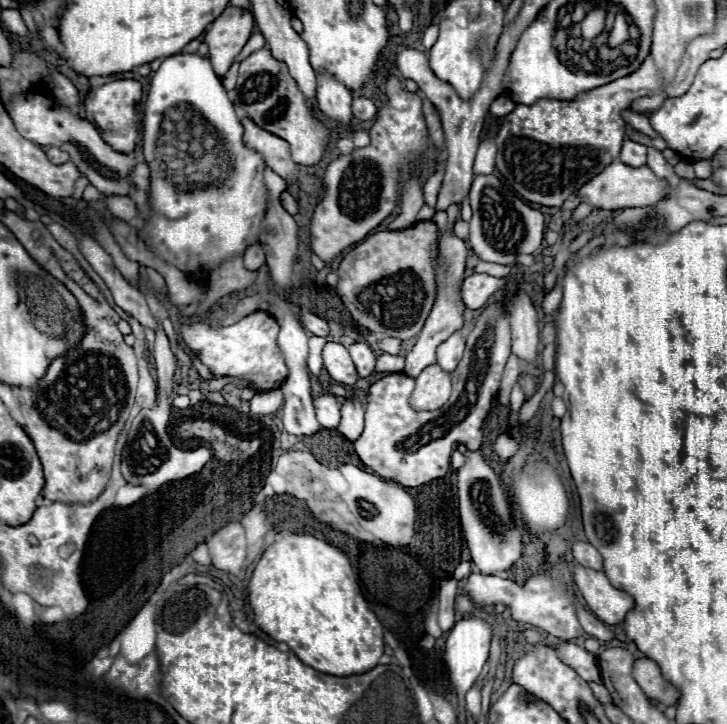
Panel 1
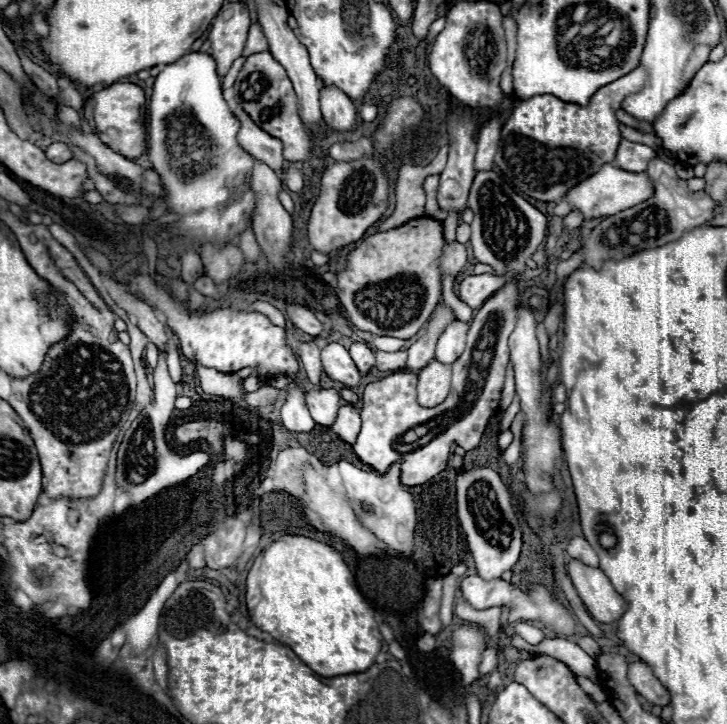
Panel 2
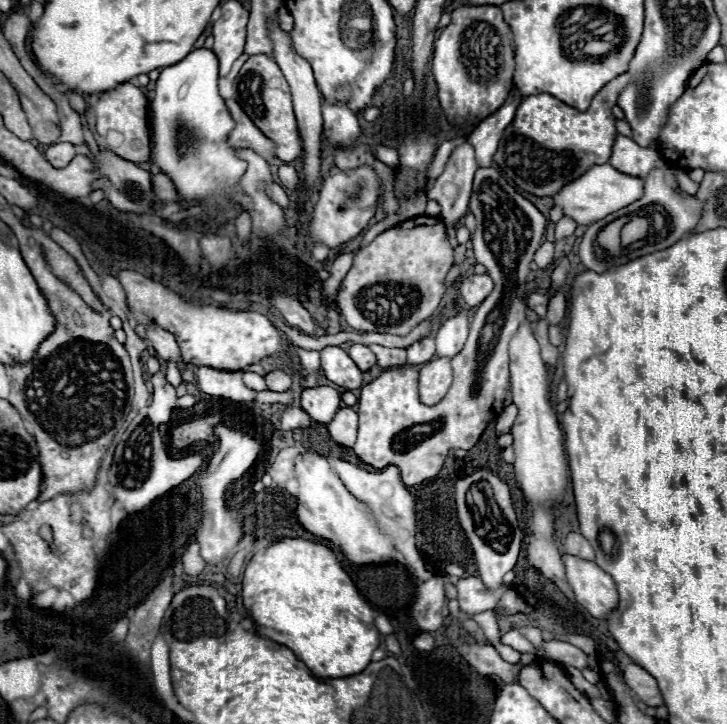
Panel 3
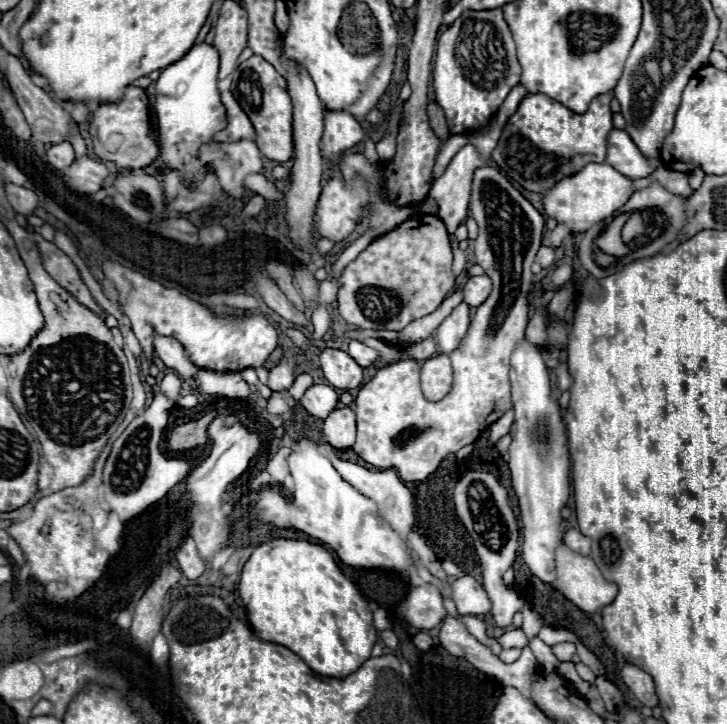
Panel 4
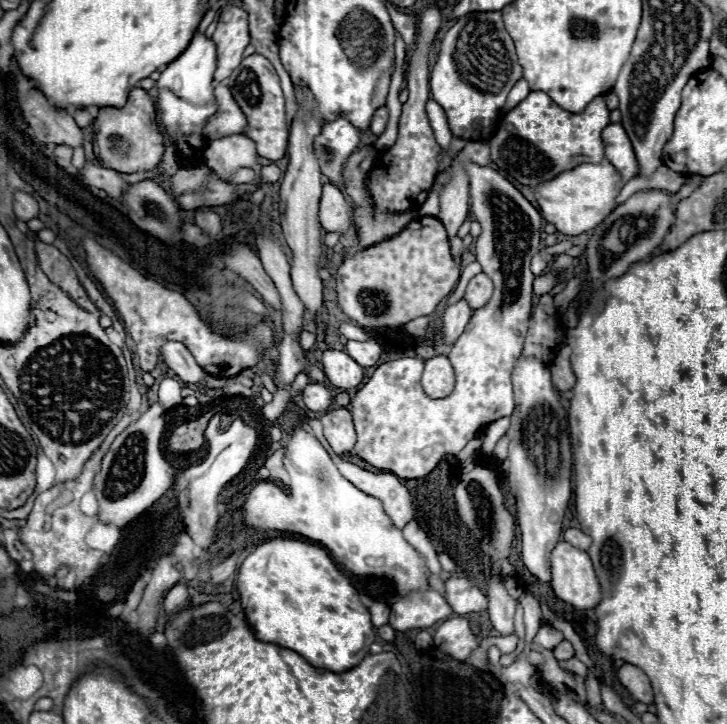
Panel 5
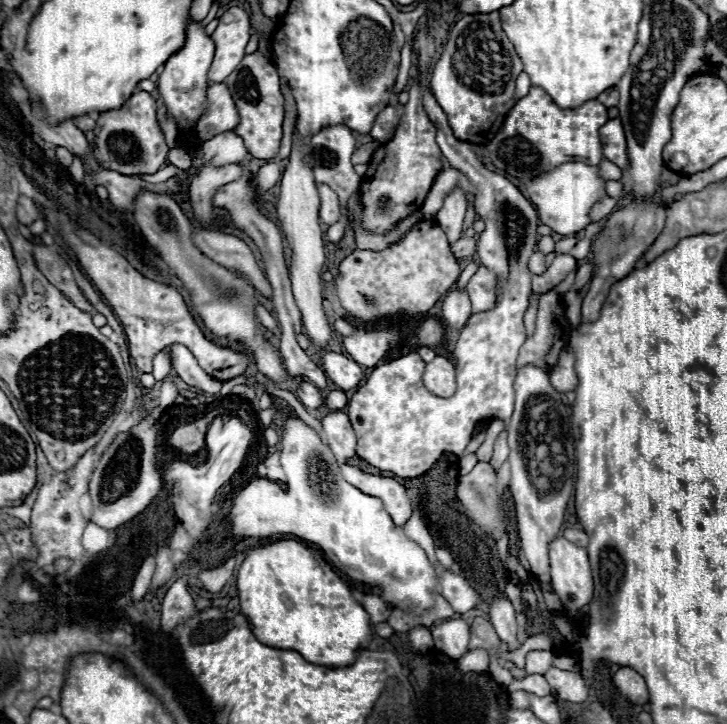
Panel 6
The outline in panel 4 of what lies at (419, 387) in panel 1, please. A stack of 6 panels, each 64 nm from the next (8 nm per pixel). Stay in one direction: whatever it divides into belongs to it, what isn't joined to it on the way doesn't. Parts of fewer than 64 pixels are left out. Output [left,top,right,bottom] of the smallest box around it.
[422,354,452,400]

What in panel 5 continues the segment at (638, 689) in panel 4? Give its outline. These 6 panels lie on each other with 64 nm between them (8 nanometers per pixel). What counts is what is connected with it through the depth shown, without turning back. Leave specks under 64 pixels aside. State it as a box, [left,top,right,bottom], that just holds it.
[616,664,654,704]

